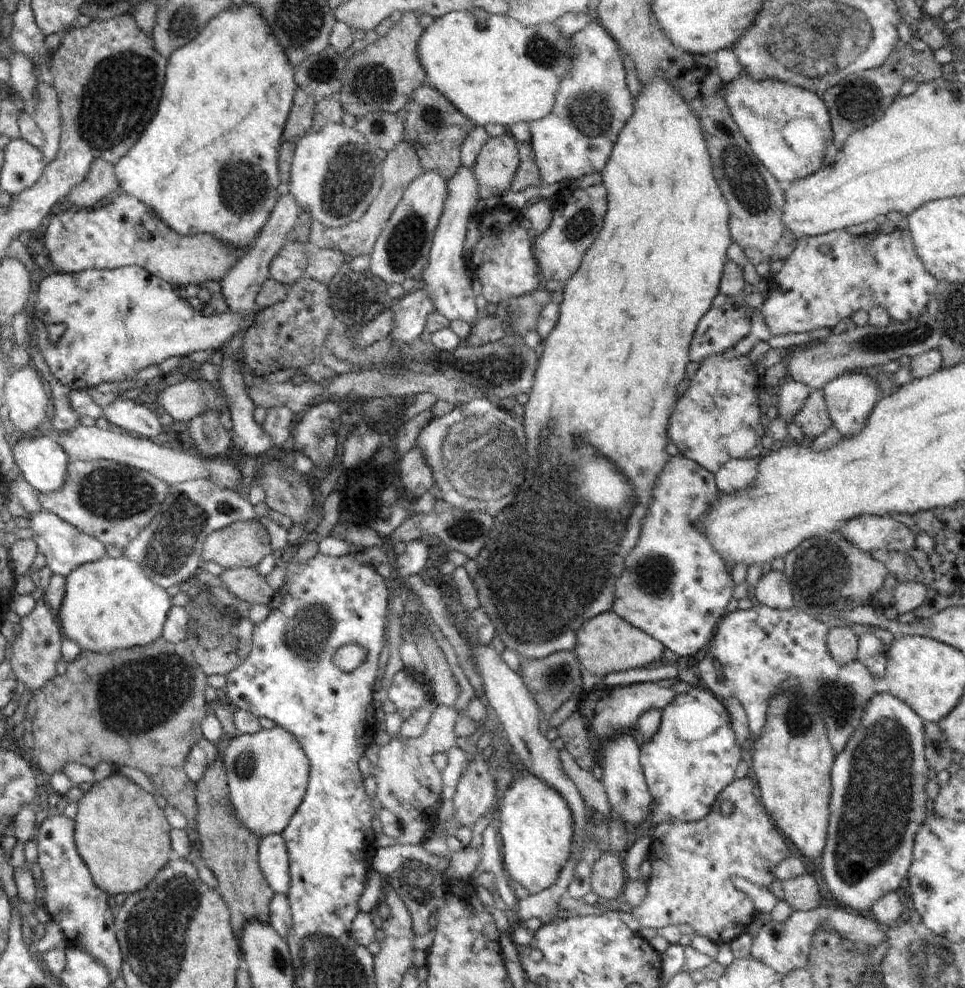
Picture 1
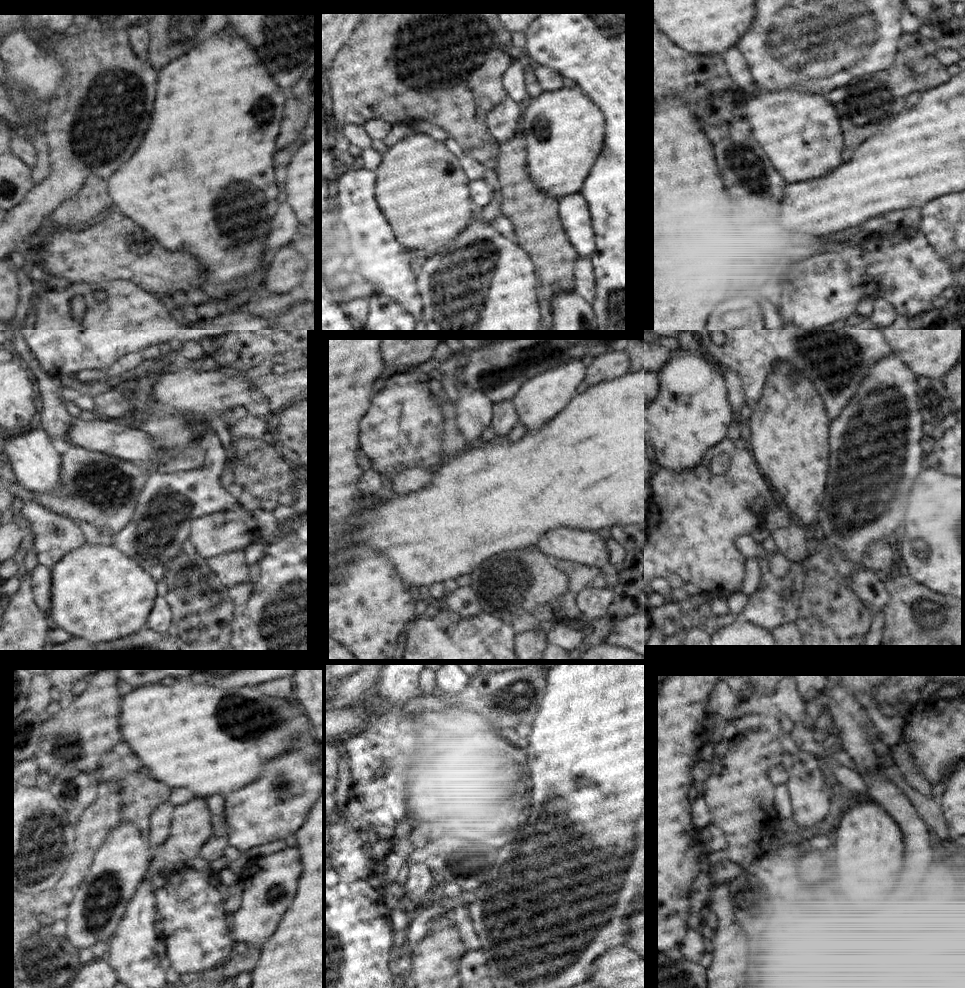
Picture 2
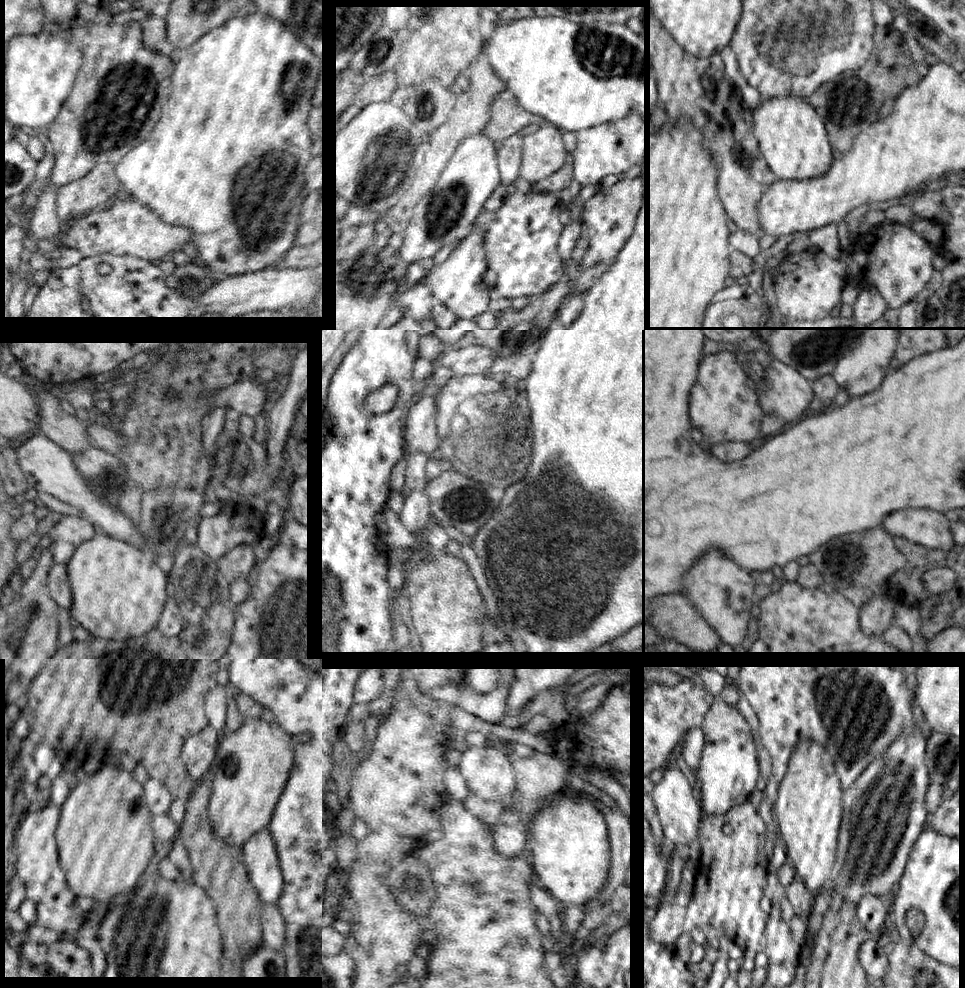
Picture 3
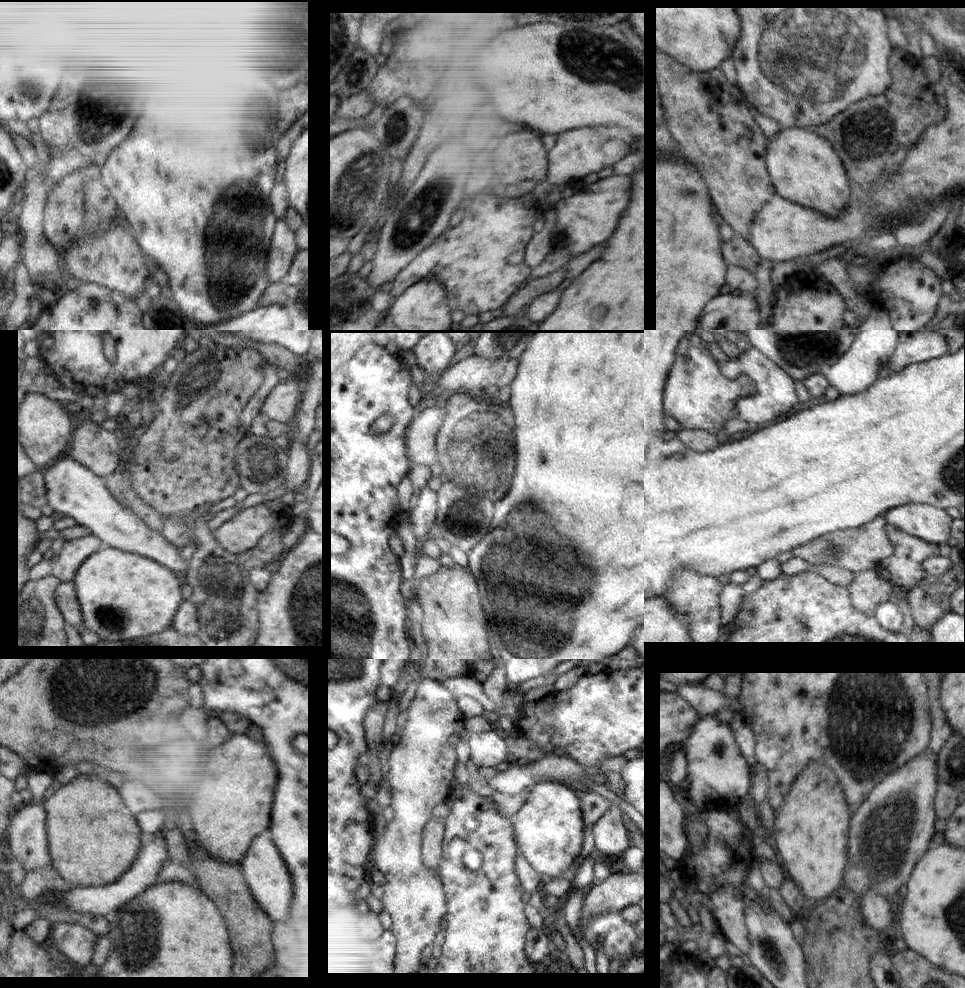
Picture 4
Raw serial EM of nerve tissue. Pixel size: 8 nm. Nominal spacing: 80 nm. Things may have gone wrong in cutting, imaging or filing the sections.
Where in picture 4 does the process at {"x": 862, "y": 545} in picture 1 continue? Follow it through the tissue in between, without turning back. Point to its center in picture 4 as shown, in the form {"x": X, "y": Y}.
{"x": 930, "y": 524}

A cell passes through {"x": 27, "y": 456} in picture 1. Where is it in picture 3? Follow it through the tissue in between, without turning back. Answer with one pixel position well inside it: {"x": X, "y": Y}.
{"x": 48, "y": 468}

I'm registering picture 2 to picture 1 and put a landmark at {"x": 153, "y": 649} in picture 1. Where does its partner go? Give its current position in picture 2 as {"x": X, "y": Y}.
{"x": 138, "y": 639}

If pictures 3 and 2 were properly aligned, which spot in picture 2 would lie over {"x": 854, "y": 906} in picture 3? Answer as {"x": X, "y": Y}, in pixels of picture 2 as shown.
{"x": 854, "y": 540}

